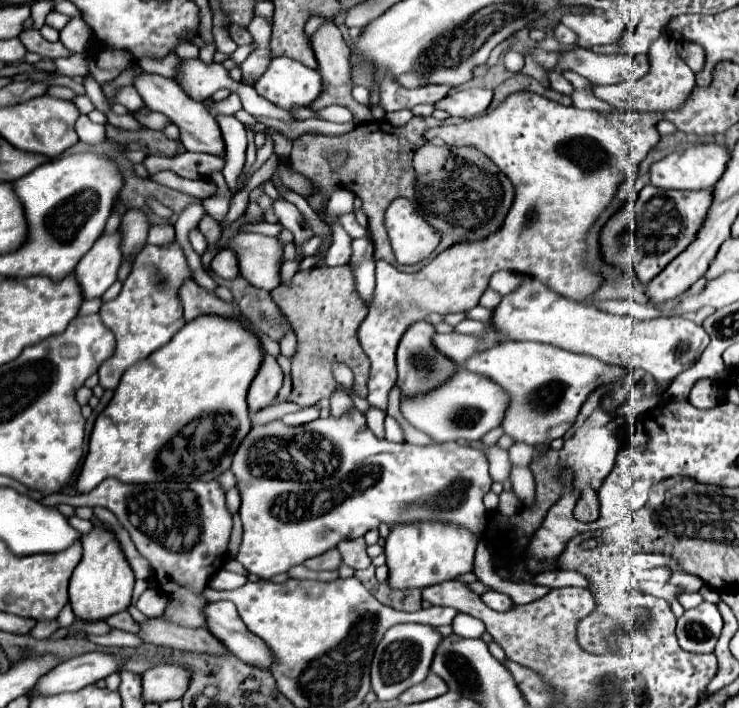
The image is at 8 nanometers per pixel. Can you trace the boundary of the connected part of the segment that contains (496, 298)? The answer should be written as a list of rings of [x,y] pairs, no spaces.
[[[487,289],[487,291],[481,295],[479,305],[481,305],[481,307],[487,307],[487,309],[495,309],[495,307],[499,305],[499,301],[501,301],[501,295],[499,295],[497,291],[493,291],[493,289]]]

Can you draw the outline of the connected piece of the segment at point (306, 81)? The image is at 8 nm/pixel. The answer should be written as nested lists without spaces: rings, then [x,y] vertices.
[[[279,57],[271,61],[269,69],[253,87],[261,97],[279,107],[307,107],[321,93],[321,75],[305,65],[285,65],[285,57]]]

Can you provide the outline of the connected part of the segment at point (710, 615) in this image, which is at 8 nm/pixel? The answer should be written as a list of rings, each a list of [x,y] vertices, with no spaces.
[[[701,603],[677,619],[679,645],[691,653],[713,653],[723,629],[723,617],[713,603]]]

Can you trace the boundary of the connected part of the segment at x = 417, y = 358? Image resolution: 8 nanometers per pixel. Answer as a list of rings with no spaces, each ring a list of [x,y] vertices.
[[[419,321],[419,323],[413,323],[405,335],[401,337],[399,341],[399,347],[397,347],[397,369],[399,369],[399,387],[403,391],[403,395],[417,395],[417,393],[423,393],[423,391],[429,391],[433,387],[437,387],[439,383],[443,383],[455,369],[457,365],[451,363],[449,359],[445,359],[431,343],[431,337],[433,337],[433,325],[427,323],[427,321]]]

